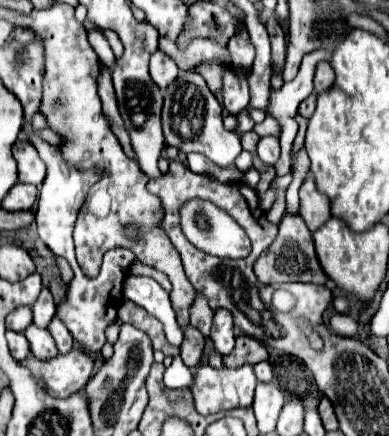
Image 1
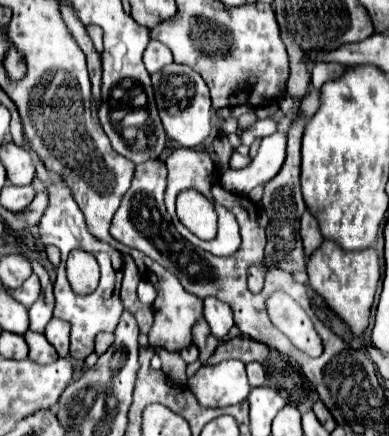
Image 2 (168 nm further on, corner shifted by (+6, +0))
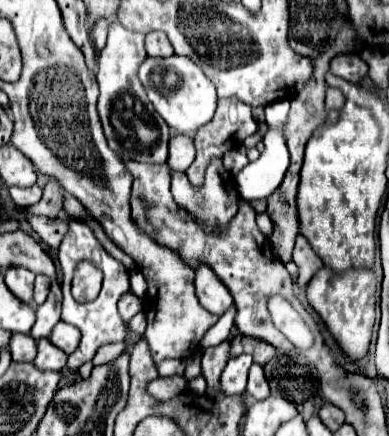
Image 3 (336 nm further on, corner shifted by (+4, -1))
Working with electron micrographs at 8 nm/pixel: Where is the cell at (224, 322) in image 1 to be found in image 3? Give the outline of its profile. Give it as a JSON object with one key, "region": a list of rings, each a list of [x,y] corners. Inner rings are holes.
{"region":[[[198,265],[196,271],[196,297],[214,315],[222,315],[232,305],[232,295],[224,283],[214,277],[208,265]]]}

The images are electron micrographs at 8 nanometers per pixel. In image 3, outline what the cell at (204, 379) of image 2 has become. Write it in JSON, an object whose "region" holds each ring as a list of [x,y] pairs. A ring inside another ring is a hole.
{"region":[[[238,355],[228,361],[228,365],[222,373],[222,379],[220,379],[220,391],[224,397],[246,391],[246,377],[248,377],[250,365],[252,365],[250,355]]]}

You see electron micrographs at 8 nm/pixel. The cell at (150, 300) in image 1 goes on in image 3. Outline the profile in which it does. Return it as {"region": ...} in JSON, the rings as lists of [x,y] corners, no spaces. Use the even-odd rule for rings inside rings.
{"region":[[[134,271],[130,273],[130,289],[138,295],[138,297],[144,297],[146,295],[146,279],[140,271]]]}

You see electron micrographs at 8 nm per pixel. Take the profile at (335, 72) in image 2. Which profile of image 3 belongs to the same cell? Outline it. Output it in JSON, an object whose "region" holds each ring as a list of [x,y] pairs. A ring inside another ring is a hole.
{"region":[[[344,53],[334,57],[334,61],[330,61],[330,71],[350,83],[360,83],[366,73],[368,73],[368,65],[362,61],[360,55],[356,53]]]}

